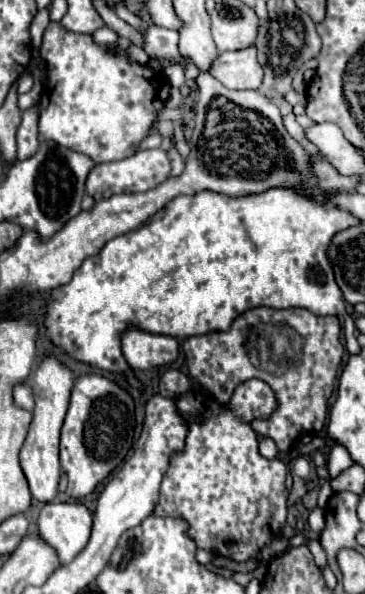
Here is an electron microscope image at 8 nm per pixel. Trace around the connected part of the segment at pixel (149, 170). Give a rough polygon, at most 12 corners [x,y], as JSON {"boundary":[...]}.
{"boundary":[[165,150],[91,168],[85,192],[95,200],[147,192],[169,178]]}

